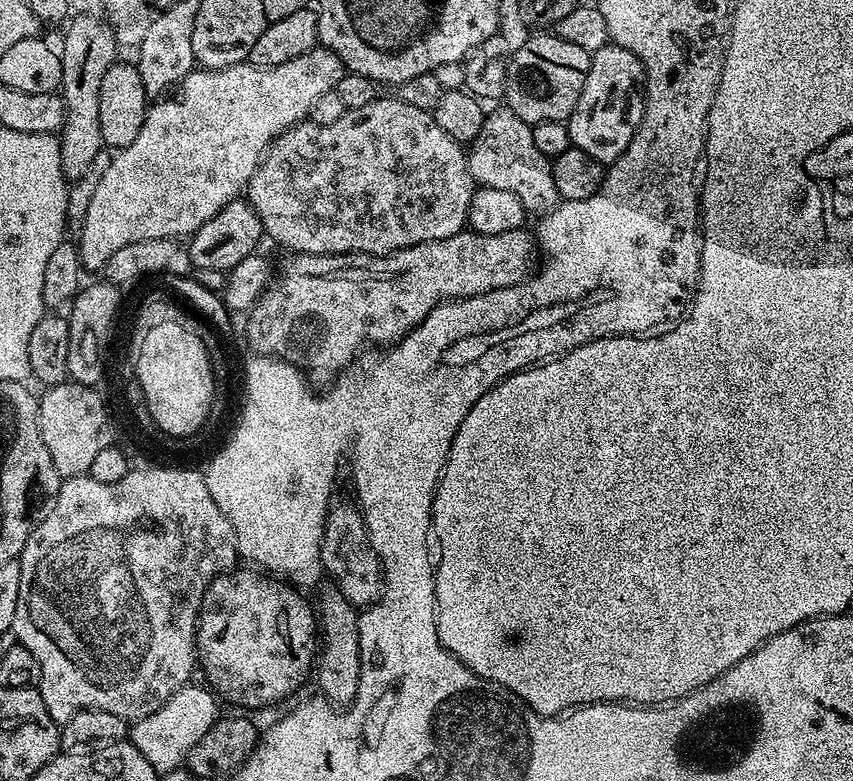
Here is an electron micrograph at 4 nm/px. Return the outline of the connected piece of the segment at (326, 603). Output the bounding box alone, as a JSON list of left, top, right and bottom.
[314,586,360,706]

